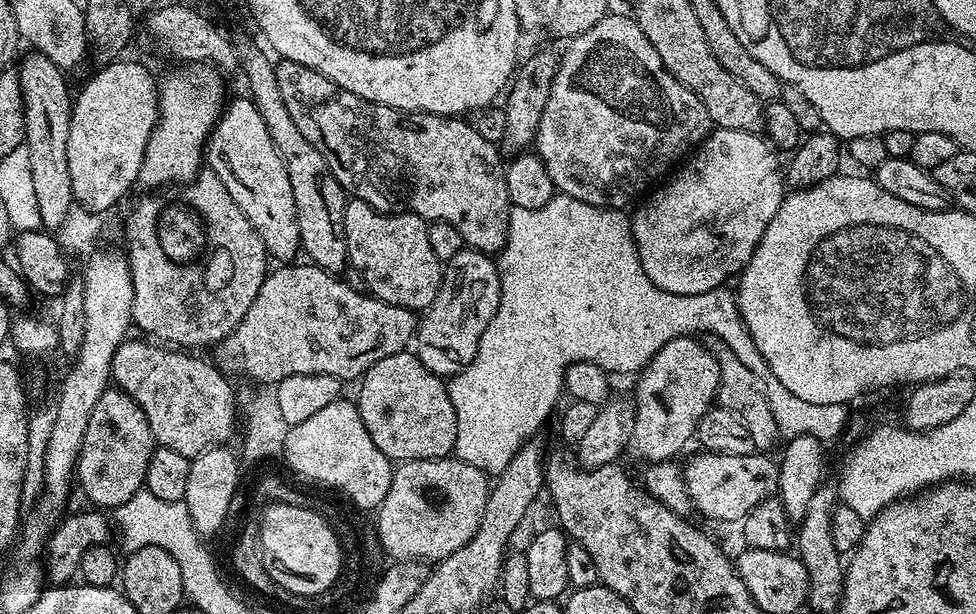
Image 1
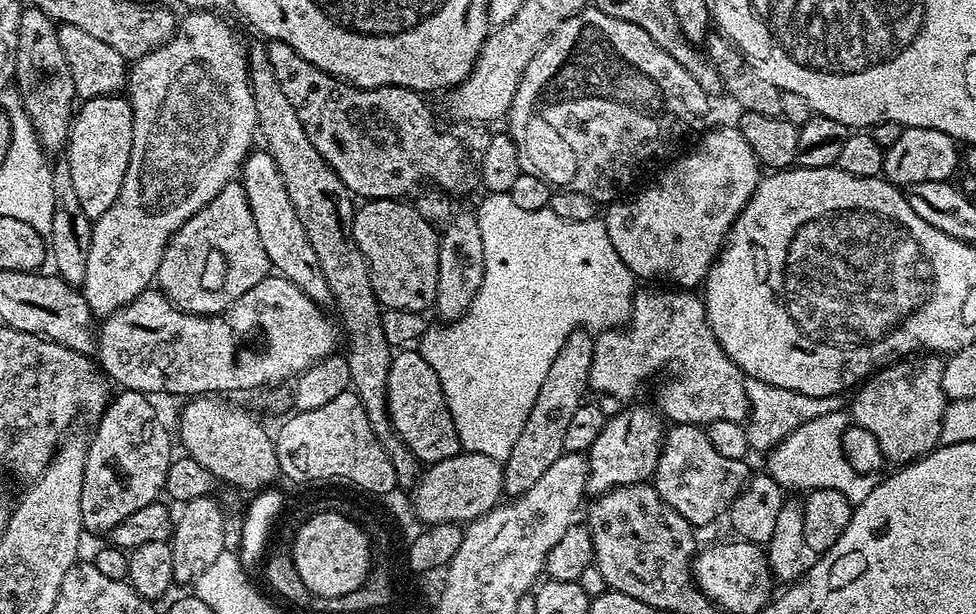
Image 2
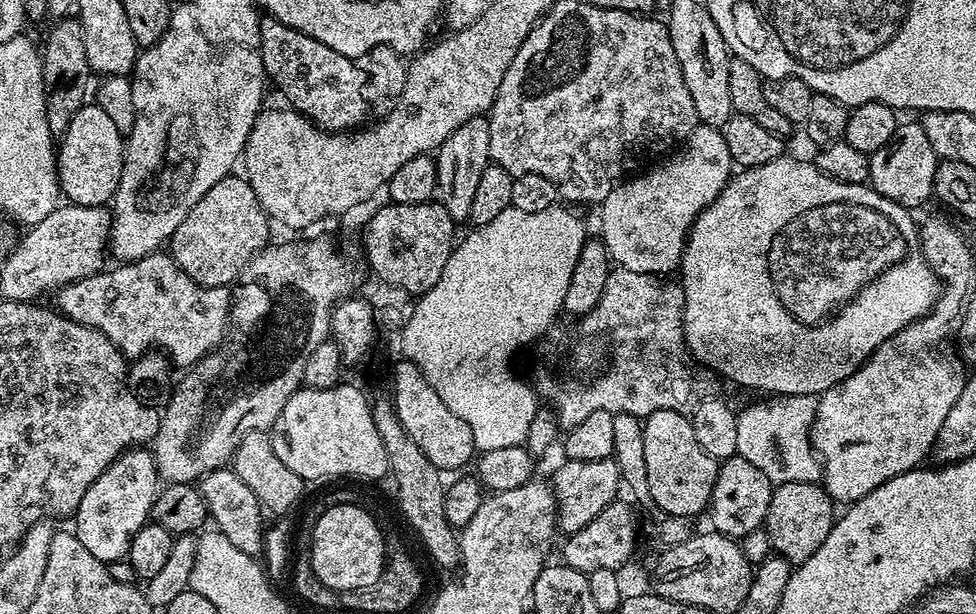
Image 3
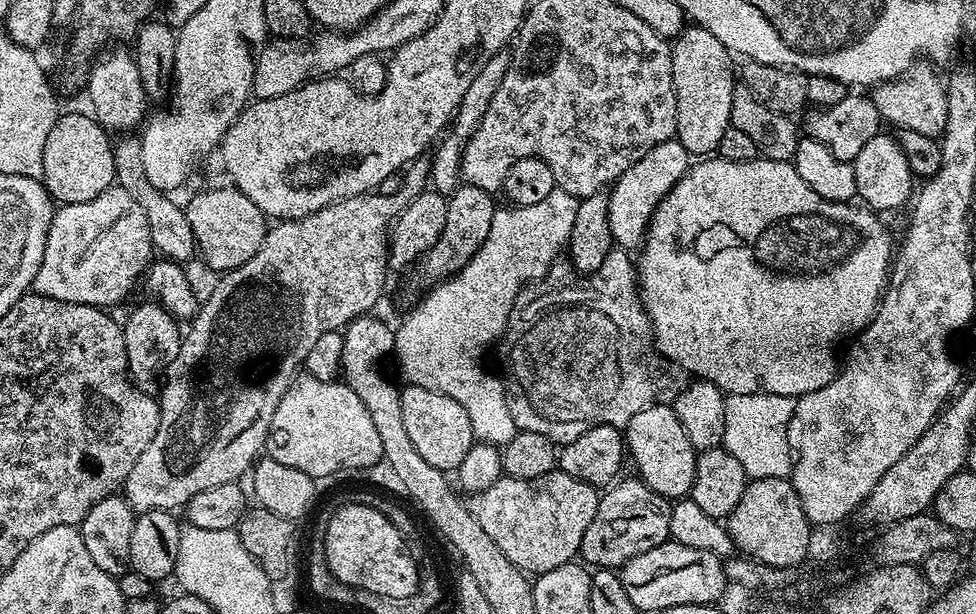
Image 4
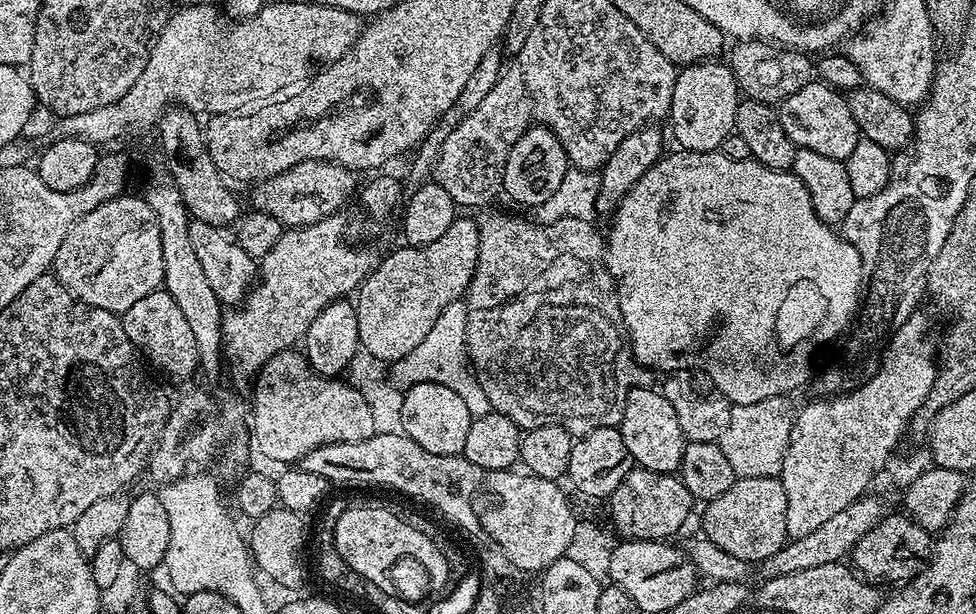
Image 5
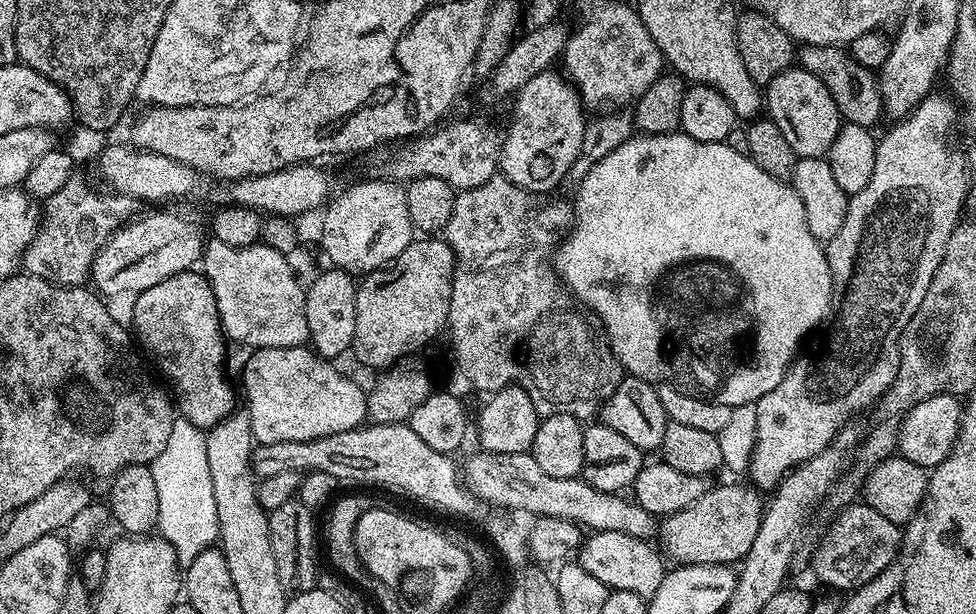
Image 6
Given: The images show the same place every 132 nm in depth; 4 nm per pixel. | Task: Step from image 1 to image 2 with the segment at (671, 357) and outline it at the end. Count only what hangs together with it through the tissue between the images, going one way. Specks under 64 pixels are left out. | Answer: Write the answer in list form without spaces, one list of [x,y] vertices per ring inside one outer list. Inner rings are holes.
[[[628,408],[613,420],[611,417],[605,423],[602,434],[598,434],[594,446],[586,453],[589,466],[587,491],[593,497],[598,497],[611,488],[651,481],[656,474],[665,431],[665,421],[656,410]]]

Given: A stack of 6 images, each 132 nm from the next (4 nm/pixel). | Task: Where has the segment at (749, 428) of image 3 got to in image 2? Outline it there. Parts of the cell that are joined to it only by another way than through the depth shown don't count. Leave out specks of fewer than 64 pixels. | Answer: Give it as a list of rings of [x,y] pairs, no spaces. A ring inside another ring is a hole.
[[[843,410],[798,425],[792,433],[777,442],[775,448],[767,453],[767,475],[774,477],[785,490],[791,488],[838,490],[838,494],[845,496],[853,506],[862,503],[866,494],[874,490],[878,480],[877,477],[863,476],[848,461],[848,456],[844,453],[844,431],[847,430],[848,424],[850,428],[849,413]]]

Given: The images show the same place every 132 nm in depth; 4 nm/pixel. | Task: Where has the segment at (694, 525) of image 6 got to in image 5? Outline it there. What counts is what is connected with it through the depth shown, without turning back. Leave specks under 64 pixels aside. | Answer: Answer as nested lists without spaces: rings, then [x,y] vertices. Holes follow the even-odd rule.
[[[739,477],[726,494],[718,494],[718,498],[707,501],[703,508],[703,535],[735,558],[747,562],[765,560],[770,554],[778,554],[790,539],[786,530],[786,490],[777,477]]]

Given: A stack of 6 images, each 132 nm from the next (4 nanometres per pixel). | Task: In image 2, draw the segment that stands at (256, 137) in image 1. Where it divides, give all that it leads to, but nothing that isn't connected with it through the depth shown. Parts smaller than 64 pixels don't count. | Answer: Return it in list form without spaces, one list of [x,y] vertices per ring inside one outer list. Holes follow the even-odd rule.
[[[253,150],[245,157],[242,183],[269,265],[279,275],[292,280],[294,286],[298,286],[298,290],[307,294],[315,304],[331,305],[330,286],[326,286],[326,278],[322,278],[322,270],[318,267],[318,254],[314,254],[314,246],[310,246],[310,238],[306,238],[306,230],[302,222],[298,222],[298,214],[290,202],[290,194],[286,194],[282,174],[267,150]]]

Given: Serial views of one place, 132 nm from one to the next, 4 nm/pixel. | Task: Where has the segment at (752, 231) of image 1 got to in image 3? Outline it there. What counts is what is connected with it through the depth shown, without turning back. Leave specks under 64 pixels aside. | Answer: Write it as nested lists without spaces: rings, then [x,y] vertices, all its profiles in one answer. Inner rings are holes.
[[[696,127],[687,140],[683,141],[679,151],[672,155],[667,157],[669,160],[665,164],[660,164],[657,168],[650,169],[649,172],[641,171],[631,178],[621,180],[607,195],[607,198],[601,201],[599,211],[601,210],[600,230],[602,233],[600,233],[600,238],[607,246],[609,259],[621,268],[634,270],[638,274],[659,277],[672,274],[668,272],[675,273],[680,267],[684,243],[688,240],[688,232],[692,229],[692,223],[700,217],[702,209],[710,206],[714,198],[718,198],[718,194],[728,185],[734,172],[730,150],[726,150],[724,134],[719,128]]]

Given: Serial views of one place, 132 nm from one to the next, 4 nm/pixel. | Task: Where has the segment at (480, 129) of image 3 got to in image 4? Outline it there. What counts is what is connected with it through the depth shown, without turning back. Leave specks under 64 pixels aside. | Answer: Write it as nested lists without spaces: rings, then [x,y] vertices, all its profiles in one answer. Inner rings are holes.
[[[511,51],[499,52],[488,59],[486,66],[482,66],[482,70],[478,70],[474,82],[470,82],[470,90],[466,90],[462,102],[456,107],[456,115],[450,121],[450,127],[443,137],[443,140],[445,139],[444,142],[436,150],[436,158],[431,159],[431,187],[435,191],[442,193],[446,198],[451,196],[462,183],[460,167],[462,166],[464,147],[474,134],[474,130],[478,130],[487,108],[490,107],[490,98],[494,98],[494,94],[498,94],[498,86],[502,86],[502,78],[506,78],[506,74],[512,65],[512,58],[513,53]]]

